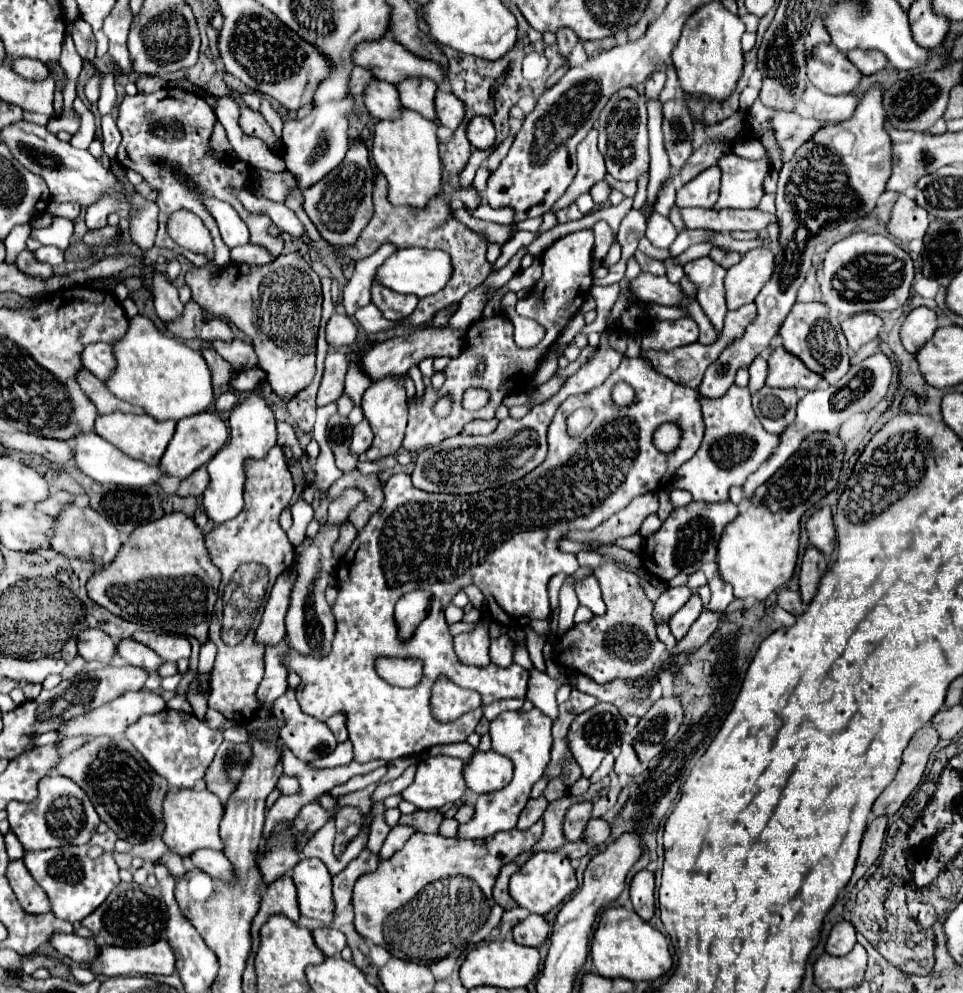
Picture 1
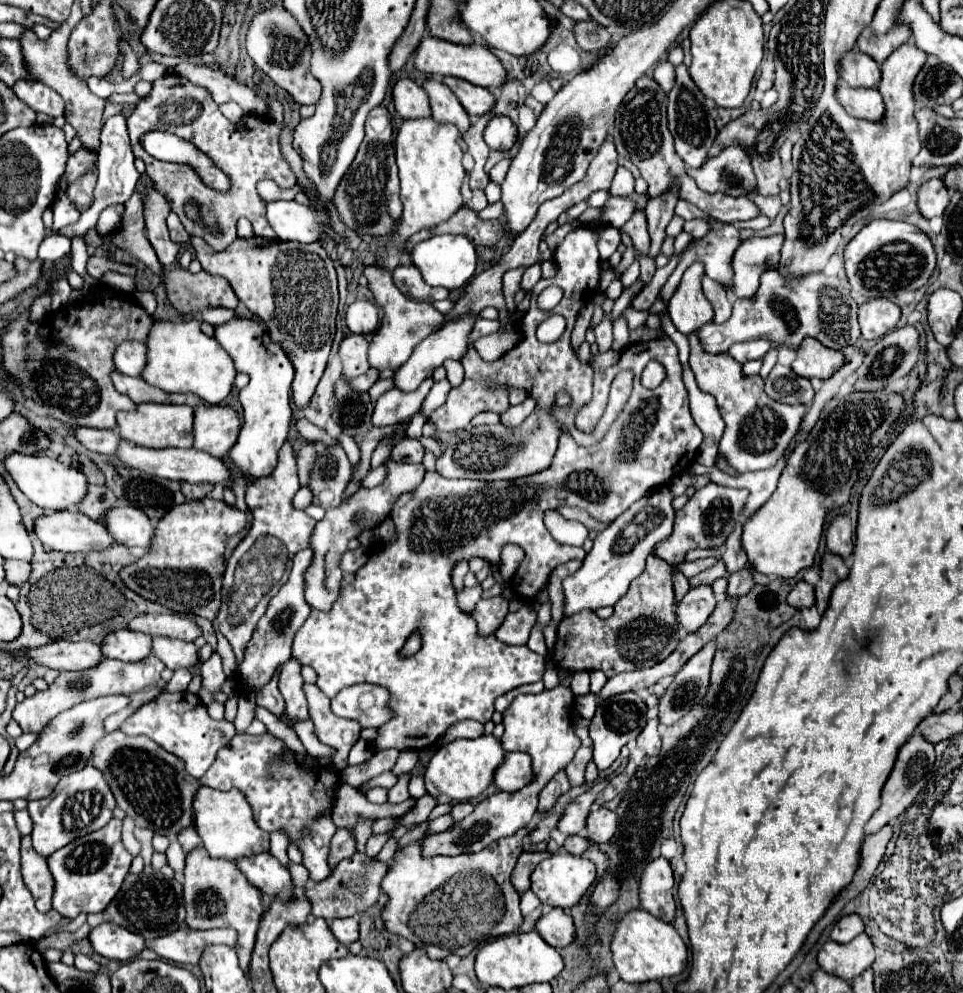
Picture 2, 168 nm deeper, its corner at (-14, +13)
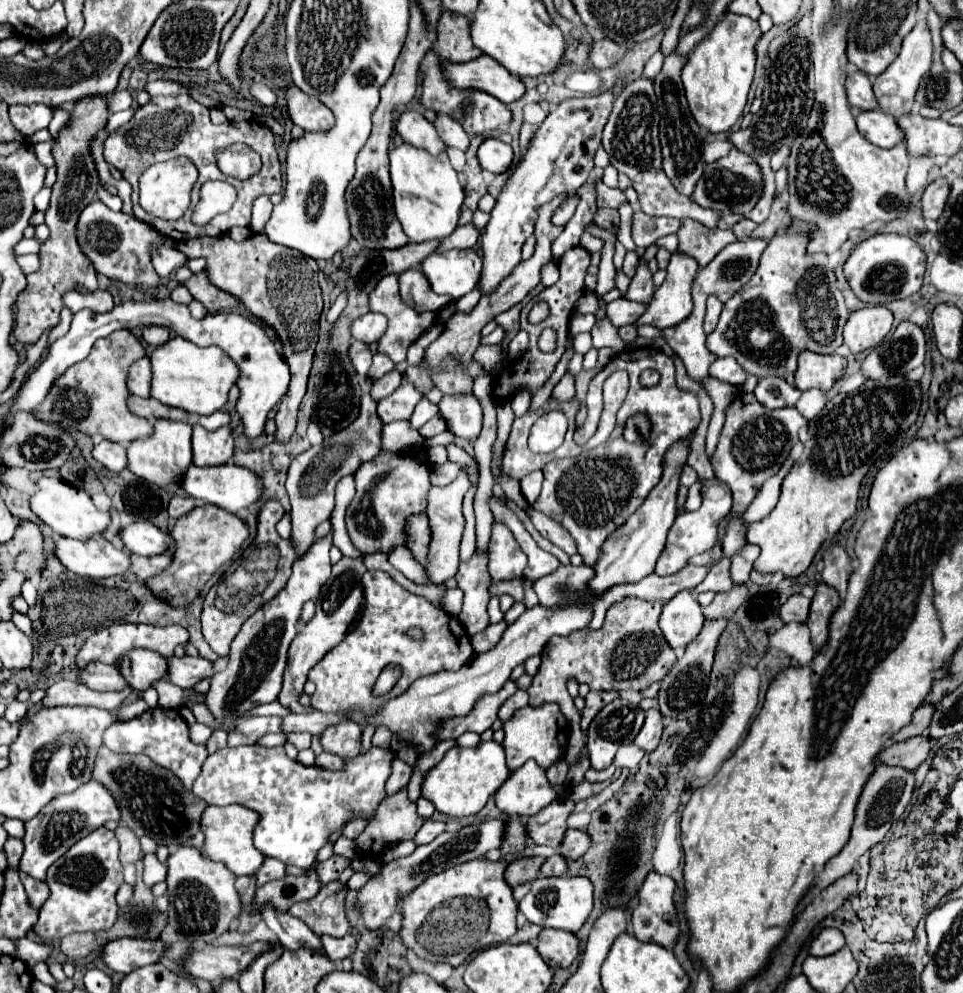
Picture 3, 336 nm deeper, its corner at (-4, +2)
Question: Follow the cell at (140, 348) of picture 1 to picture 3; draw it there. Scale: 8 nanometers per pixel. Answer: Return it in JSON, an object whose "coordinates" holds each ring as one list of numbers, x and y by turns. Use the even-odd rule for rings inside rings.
{"coordinates":[[174,336,166,344,154,348,150,354,152,362,152,396,160,402,192,412,192,414,212,414,220,410,228,400,228,390,238,378,238,366,224,354,218,346,200,348,186,338]]}

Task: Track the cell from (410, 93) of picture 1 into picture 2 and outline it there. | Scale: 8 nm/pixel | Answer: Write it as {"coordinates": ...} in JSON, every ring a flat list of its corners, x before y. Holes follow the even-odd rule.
{"coordinates":[[428,79,424,83,424,89,426,89,428,97,430,97,430,107,432,107,434,121,456,125,460,133,466,133,470,129,470,125,472,125,470,115,460,105,458,97,442,81]]}

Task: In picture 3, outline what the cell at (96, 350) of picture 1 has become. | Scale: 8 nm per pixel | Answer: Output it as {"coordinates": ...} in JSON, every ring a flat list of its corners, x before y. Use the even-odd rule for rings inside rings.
{"coordinates":[[144,356,144,358,136,360,128,370,128,390,130,390,130,394,144,396,144,398,150,396,150,378,152,378,150,360]]}

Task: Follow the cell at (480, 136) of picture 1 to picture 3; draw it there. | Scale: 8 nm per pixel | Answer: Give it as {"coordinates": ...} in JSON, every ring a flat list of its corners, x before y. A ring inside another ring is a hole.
{"coordinates":[[486,138,478,148,478,162,488,172,506,172,512,164,512,146,500,138]]}

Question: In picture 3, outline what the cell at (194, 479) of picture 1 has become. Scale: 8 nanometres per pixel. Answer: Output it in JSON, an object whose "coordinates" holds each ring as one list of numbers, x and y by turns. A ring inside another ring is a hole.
{"coordinates":[[174,496,170,500,170,506,168,506,168,512,170,512,170,518,180,518,182,514,188,514,190,510,196,508,196,500,194,498,188,498,188,496]]}

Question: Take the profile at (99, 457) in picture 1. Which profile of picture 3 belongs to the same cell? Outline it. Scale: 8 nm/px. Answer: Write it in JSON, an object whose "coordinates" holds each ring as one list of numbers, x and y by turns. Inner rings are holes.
{"coordinates":[[190,464,188,470,184,470,182,478,180,478,180,490,186,492,188,496,208,502,212,506,224,508,228,512,238,512,246,506,250,506,252,502,256,502,262,494,262,486,258,484,258,476,246,468,240,466,232,466,232,464,224,464,224,466,196,466]]}

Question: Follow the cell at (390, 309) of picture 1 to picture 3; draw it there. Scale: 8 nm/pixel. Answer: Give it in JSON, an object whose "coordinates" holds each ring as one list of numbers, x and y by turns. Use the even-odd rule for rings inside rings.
{"coordinates":[[416,268,402,272,398,276,398,282,400,282,400,296,402,296,402,300,408,306,414,306,418,310,422,308,422,312,438,312,446,304,452,302,450,296,434,294,430,290,430,284,424,278,424,274,420,270,416,270]]}

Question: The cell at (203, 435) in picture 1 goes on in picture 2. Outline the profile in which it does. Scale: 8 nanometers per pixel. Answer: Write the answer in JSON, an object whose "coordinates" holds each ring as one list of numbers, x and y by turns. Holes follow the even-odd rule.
{"coordinates":[[212,405,194,409,194,447,214,457,230,453,238,439,240,419,232,407]]}

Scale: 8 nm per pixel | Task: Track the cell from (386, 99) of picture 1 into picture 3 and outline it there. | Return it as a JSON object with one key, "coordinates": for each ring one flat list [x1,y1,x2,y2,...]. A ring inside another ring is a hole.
{"coordinates":[[406,110,400,114,400,118,396,120,396,134,404,142,420,146,430,154,440,154,446,148,444,142,438,138,434,126,416,110]]}

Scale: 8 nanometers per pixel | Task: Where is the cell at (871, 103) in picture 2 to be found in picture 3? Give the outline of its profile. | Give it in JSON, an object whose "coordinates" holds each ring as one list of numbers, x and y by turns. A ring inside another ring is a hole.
{"coordinates":[[852,110,860,134,880,148,892,148,896,142,904,140,900,126,896,126,890,114,880,110]]}

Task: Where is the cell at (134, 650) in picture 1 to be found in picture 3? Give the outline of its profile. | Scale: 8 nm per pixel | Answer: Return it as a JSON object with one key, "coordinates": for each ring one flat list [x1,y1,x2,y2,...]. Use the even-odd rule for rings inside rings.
{"coordinates":[[186,654,182,658,168,658,168,680,180,688,192,688,196,682,210,678,212,674,212,662,202,656,192,658]]}

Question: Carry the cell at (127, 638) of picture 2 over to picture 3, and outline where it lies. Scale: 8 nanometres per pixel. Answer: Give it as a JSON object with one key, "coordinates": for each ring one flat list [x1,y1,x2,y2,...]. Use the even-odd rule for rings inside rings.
{"coordinates":[[130,650,118,670,134,690,148,690,152,682,166,676,166,660,152,650]]}

